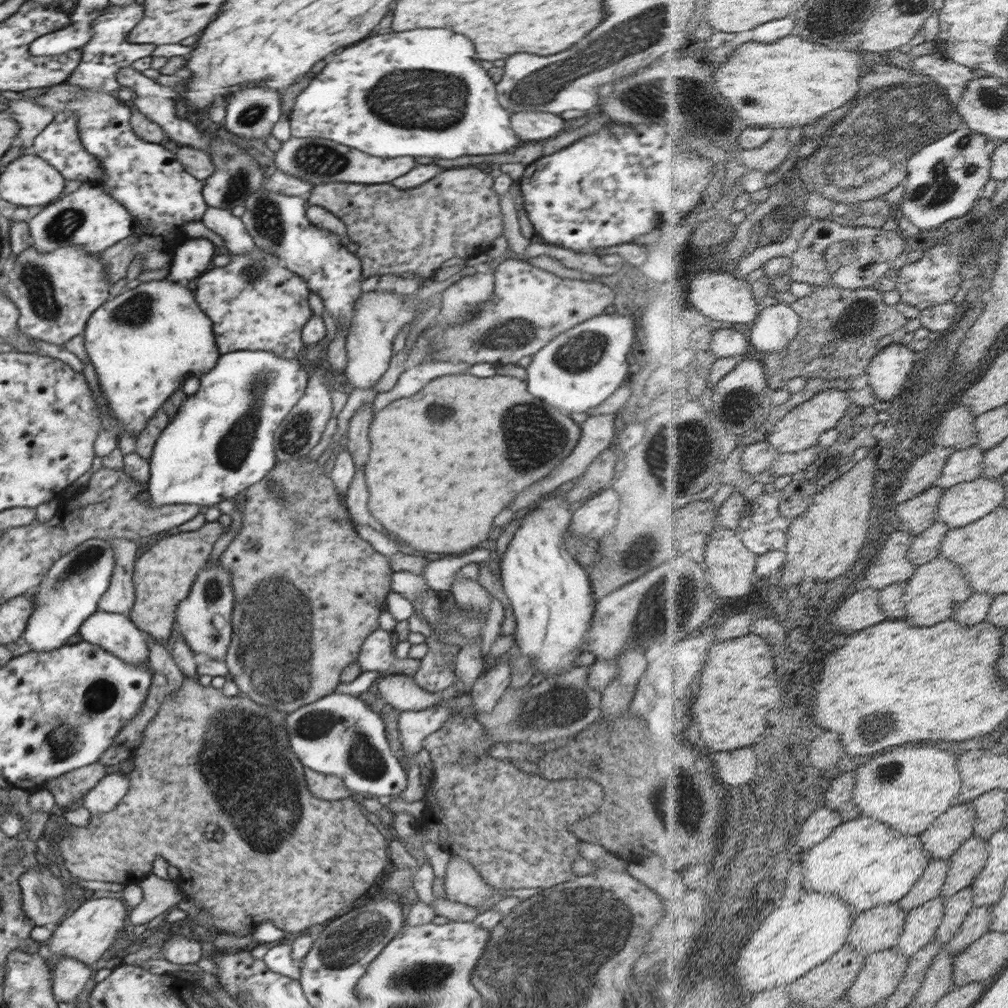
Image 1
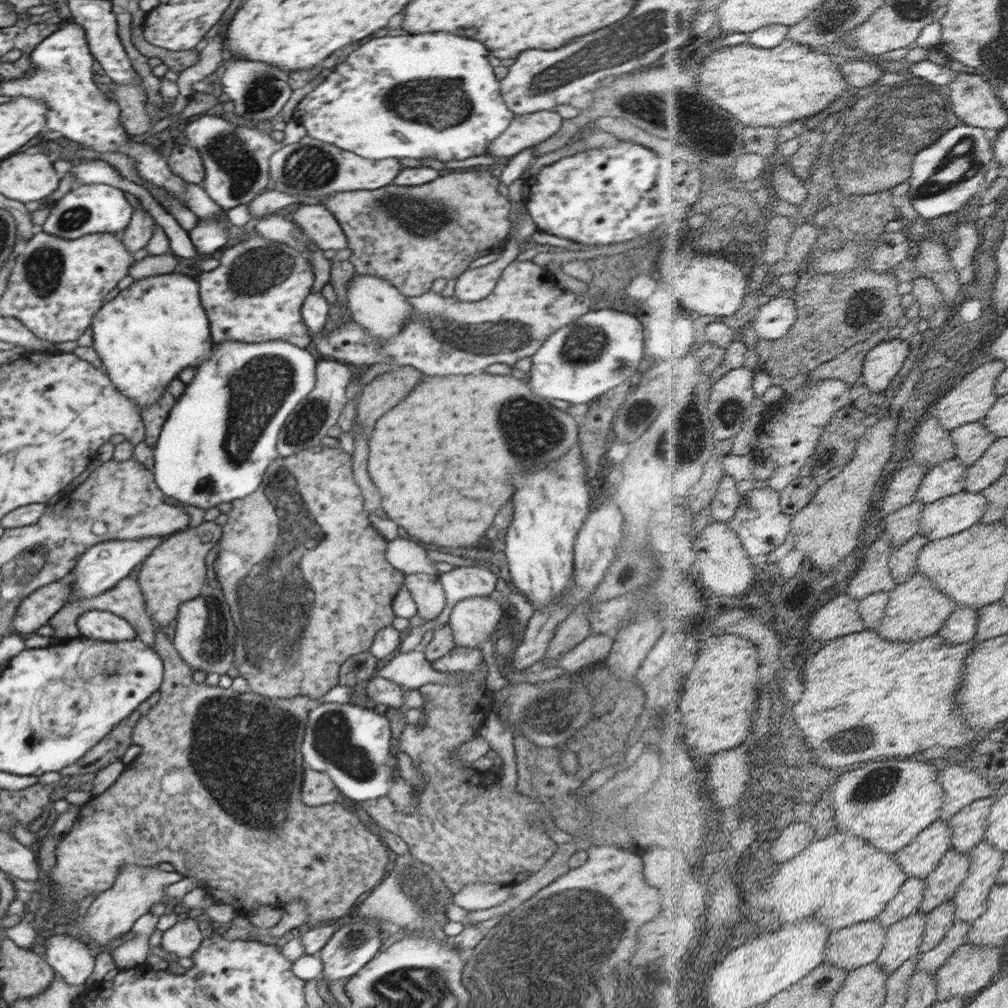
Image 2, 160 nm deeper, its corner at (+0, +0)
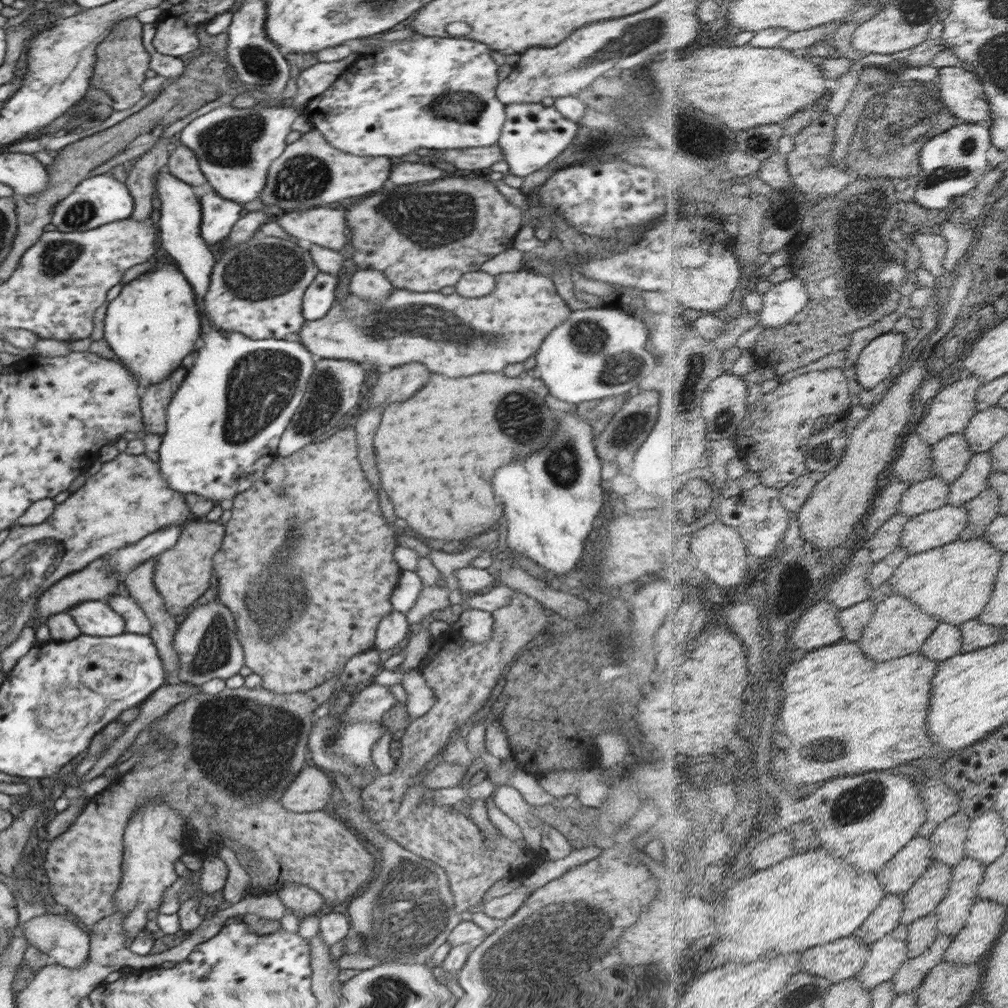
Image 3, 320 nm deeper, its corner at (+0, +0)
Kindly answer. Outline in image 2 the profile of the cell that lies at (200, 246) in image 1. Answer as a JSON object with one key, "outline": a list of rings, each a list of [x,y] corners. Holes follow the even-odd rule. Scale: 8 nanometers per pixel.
{"outline":[[[226,211],[218,218],[199,218],[198,224],[189,231],[189,237],[200,256],[215,256],[225,248],[229,240],[229,224]]]}

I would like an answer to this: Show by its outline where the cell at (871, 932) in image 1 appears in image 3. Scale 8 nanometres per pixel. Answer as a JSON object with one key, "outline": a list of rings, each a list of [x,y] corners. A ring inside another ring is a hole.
{"outline":[[[855,934],[803,953],[801,964],[804,970],[838,984],[860,975],[871,952],[872,945]]]}

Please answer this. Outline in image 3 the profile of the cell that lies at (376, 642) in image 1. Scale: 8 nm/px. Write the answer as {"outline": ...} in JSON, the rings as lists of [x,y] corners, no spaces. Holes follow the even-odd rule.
{"outline":[[[393,610],[386,615],[379,623],[374,648],[376,650],[392,650],[398,646],[404,638],[408,637],[410,625],[406,620],[406,615],[397,610]]]}

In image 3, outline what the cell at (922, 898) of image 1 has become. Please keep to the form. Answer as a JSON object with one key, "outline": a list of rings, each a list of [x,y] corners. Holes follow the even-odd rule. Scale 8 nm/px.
{"outline":[[[889,894],[882,901],[882,904],[868,918],[866,924],[857,932],[857,936],[866,944],[875,945],[885,936],[894,932],[902,925],[904,911],[906,910],[907,894]]]}

